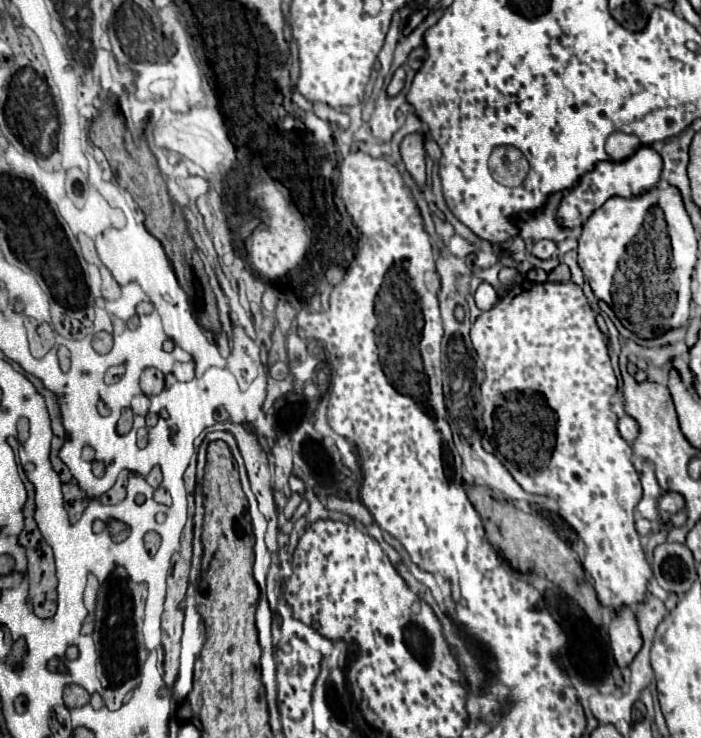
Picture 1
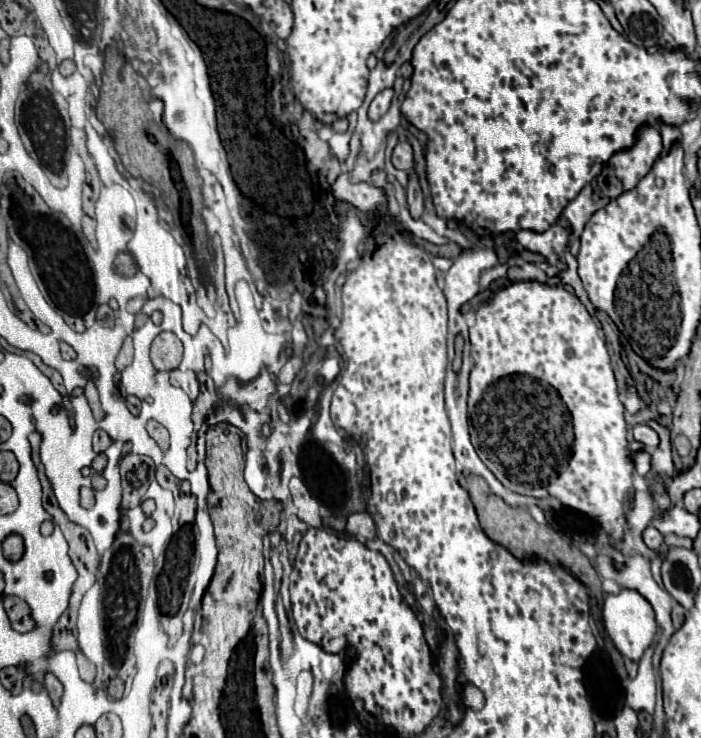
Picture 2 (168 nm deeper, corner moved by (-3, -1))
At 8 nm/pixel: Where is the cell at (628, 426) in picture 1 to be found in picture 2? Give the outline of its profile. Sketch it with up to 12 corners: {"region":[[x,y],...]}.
{"region":[[646,424],[634,426],[632,434],[646,448],[658,446],[658,434]]}

